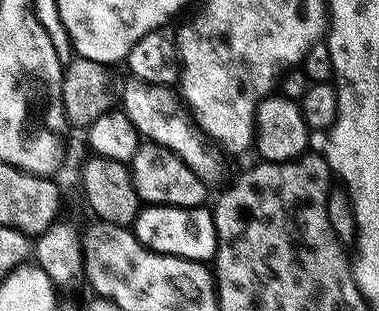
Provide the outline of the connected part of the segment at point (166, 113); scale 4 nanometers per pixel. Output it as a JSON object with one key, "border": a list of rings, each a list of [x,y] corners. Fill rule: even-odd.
{"border":[[[128,76],[125,79],[124,87],[121,90],[119,87],[118,90],[118,102],[126,117],[134,124],[141,139],[156,142],[160,146],[165,146],[167,150],[173,150],[202,179],[207,179],[208,174],[218,173],[220,162],[216,159],[217,151],[208,150],[209,143],[205,135],[193,125],[189,115],[182,109],[177,91],[171,86],[150,84],[140,78]]]}

